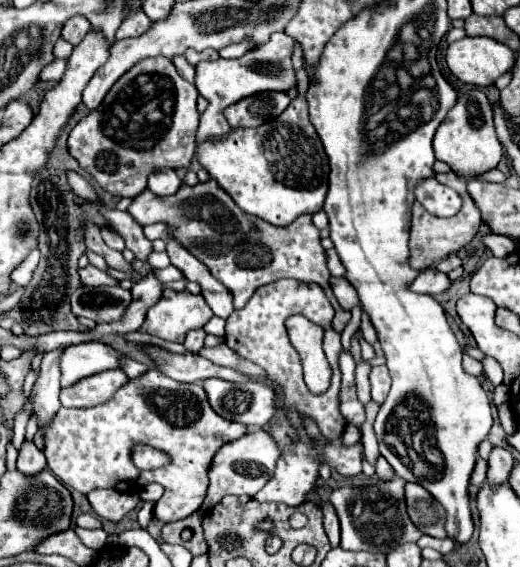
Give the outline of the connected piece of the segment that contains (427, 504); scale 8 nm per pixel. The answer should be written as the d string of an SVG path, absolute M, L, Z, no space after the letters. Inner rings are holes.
M405 484L405 502L411 522L427 536L445 538L445 510L441 504L419 484Z

